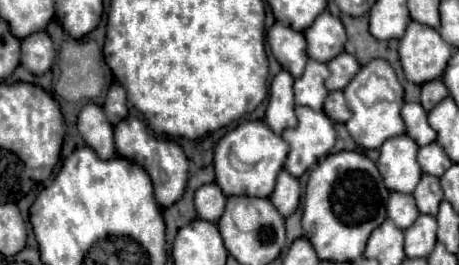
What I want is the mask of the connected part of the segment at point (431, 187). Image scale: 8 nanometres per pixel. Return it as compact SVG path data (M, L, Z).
M423 175L417 189L413 191L415 203L419 213L427 213L427 215L437 215L439 203L443 201L443 191L439 185L439 179L435 179L433 175Z

